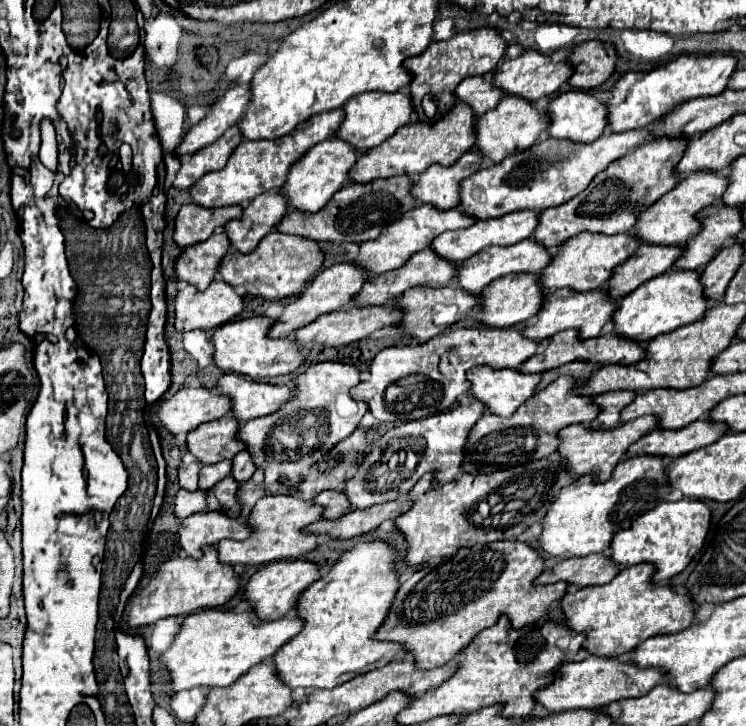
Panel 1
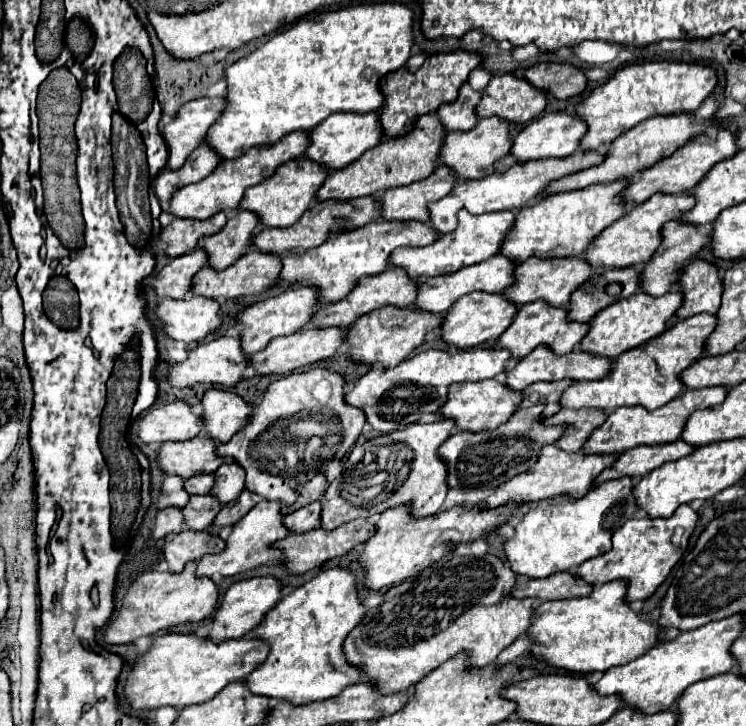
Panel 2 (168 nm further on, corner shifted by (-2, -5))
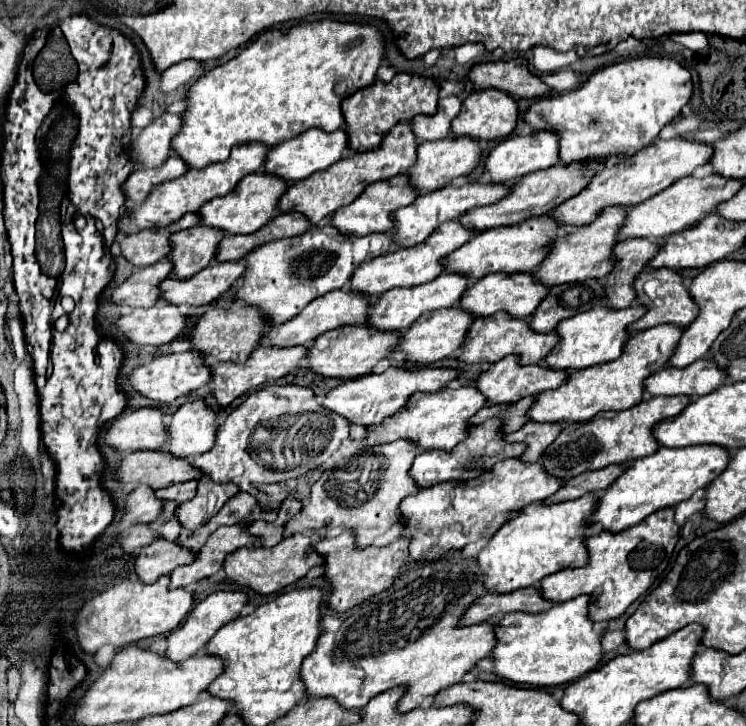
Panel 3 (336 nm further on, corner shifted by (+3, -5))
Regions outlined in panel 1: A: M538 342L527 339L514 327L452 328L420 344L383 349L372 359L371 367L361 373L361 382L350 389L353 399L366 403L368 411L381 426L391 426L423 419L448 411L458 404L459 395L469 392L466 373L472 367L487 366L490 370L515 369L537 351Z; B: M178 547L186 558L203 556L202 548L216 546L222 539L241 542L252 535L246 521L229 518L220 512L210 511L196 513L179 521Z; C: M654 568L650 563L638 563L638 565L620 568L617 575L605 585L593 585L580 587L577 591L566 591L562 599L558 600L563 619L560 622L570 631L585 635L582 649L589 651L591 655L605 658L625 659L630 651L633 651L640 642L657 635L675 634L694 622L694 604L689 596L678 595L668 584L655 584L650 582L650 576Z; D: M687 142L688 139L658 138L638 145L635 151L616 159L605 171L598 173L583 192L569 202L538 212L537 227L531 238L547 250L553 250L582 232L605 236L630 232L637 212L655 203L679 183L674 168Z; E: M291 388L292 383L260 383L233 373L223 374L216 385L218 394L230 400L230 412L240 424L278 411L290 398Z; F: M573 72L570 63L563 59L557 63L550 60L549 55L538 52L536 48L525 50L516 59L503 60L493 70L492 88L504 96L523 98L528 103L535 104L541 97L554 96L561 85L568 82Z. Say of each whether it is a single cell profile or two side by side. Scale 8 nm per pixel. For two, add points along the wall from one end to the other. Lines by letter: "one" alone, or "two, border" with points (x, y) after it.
A: one
B: one
C: one
D: one
E: one
F: one

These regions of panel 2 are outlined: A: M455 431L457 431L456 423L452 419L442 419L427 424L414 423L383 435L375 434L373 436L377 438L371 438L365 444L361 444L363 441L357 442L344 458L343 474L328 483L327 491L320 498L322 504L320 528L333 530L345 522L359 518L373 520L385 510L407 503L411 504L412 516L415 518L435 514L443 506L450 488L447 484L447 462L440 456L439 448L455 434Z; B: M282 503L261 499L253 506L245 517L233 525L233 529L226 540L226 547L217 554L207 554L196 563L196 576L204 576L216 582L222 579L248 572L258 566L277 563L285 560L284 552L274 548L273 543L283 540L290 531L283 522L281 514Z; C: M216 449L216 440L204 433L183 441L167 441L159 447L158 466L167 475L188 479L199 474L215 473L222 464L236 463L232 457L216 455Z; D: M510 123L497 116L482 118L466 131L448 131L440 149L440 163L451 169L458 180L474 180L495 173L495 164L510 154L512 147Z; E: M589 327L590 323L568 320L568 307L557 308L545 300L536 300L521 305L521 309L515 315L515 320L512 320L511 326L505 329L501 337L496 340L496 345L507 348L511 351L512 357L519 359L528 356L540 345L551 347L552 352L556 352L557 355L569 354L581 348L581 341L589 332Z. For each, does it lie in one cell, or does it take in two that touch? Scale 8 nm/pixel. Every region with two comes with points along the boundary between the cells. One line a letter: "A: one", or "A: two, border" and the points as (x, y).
A: one
B: one
C: one
D: one
E: one

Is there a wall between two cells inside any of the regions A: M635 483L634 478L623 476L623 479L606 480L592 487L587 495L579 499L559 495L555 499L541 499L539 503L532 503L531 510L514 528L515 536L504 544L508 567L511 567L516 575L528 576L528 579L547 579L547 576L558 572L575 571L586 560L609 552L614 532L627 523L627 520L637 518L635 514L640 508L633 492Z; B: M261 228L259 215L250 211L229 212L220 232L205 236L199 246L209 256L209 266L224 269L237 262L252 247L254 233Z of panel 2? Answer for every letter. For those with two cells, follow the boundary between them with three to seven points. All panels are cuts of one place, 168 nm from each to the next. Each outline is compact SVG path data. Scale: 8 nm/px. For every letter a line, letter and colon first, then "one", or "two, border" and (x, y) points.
A: one
B: one

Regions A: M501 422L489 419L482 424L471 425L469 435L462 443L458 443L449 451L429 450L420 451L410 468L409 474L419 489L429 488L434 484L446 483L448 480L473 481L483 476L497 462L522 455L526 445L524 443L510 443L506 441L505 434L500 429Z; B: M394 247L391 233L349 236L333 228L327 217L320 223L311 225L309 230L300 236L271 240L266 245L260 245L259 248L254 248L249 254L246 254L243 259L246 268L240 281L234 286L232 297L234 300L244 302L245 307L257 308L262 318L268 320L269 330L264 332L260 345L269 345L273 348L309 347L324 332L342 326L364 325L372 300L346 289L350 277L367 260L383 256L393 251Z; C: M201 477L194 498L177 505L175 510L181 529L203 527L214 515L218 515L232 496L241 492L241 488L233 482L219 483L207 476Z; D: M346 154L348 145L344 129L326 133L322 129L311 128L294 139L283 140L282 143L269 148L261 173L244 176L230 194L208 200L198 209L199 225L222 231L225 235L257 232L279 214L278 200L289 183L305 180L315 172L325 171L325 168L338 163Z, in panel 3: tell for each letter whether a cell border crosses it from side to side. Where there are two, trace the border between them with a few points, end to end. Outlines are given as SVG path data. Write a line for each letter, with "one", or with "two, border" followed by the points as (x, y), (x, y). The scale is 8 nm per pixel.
A: one
B: two, border (345, 289), (338, 288), (329, 291), (310, 301), (296, 315), (278, 325), (269, 327)
C: one
D: two, border (262, 172), (275, 175), (289, 182)

